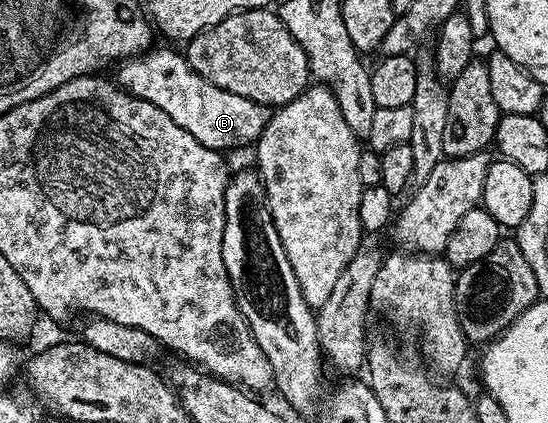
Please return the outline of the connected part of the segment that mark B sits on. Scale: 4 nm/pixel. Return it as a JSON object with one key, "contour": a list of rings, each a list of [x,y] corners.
{"contour":[[[153,47],[136,57],[124,58],[117,66],[116,84],[137,98],[145,99],[169,115],[173,123],[193,135],[199,143],[222,153],[252,146],[267,126],[270,108],[234,95],[194,72],[182,52]]]}

